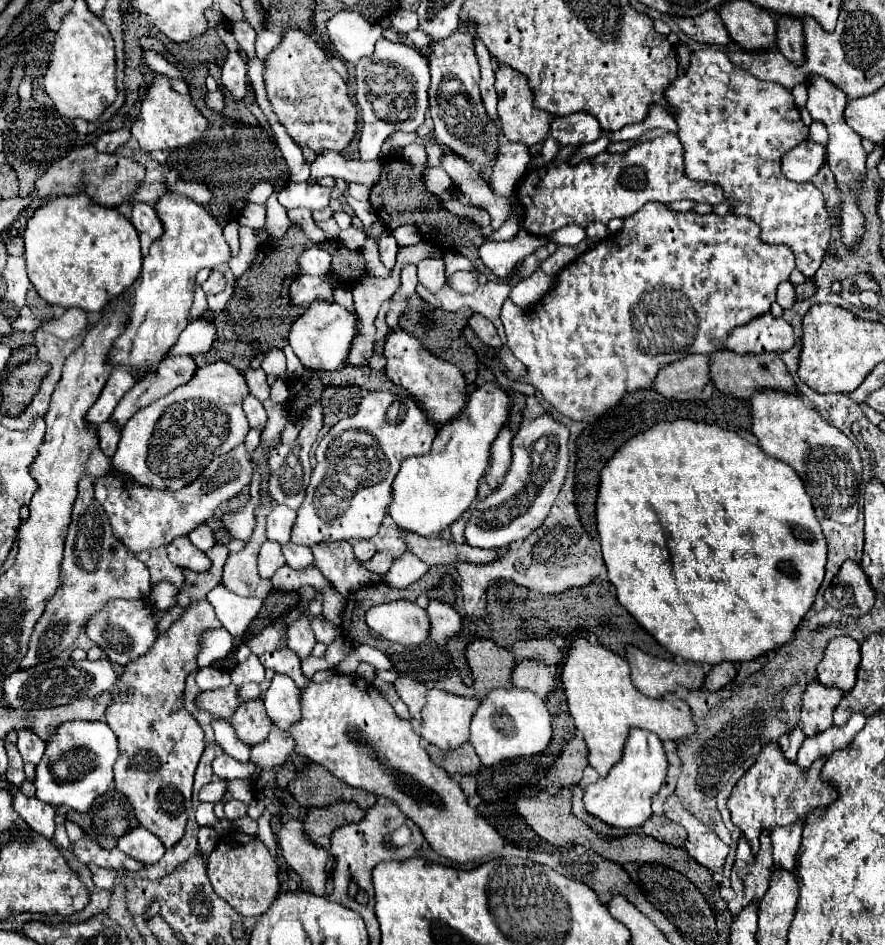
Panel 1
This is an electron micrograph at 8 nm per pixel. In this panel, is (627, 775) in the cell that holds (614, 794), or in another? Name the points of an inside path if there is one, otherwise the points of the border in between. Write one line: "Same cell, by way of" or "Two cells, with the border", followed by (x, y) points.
Same cell, by way of (620, 783)

